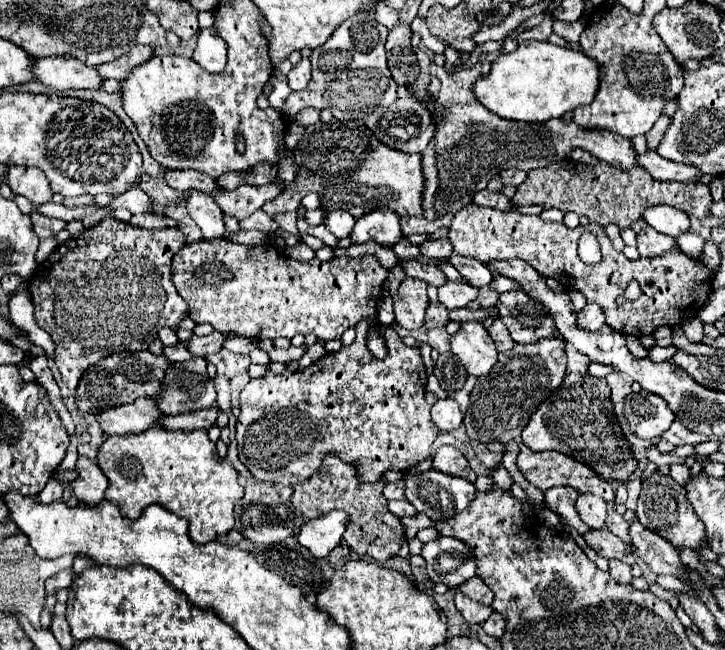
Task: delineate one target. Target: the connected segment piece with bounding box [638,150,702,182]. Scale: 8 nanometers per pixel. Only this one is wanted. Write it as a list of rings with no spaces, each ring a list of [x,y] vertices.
[[[654,150],[638,156],[638,164],[644,170],[648,170],[656,180],[664,180],[664,182],[696,182],[696,178],[702,176],[702,172],[698,172],[698,168],[664,160]]]

